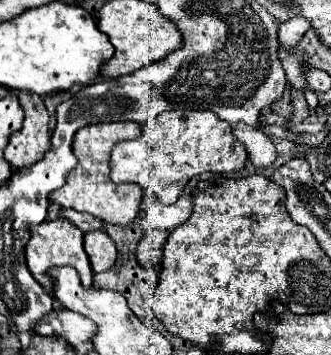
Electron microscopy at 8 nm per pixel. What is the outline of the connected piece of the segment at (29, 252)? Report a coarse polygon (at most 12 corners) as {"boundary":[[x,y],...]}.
{"boundary":[[66,218],[30,226],[24,248],[32,276],[46,272],[74,266],[84,286],[92,270],[84,232]]}

